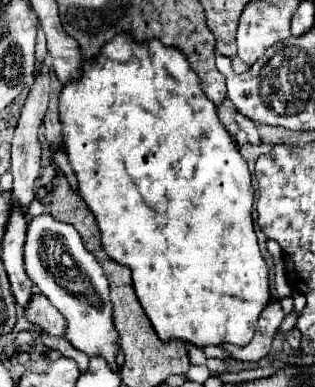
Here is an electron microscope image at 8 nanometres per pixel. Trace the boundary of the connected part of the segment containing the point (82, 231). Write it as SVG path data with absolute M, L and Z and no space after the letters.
M56 172L54 180L52 180L48 212L62 222L70 222L78 230L78 234L82 236L82 242L96 256L98 262L110 260L108 254L102 250L98 226L94 222L94 214L90 214L90 210L82 202L82 198L78 198L78 194L70 188L70 184L62 172Z

